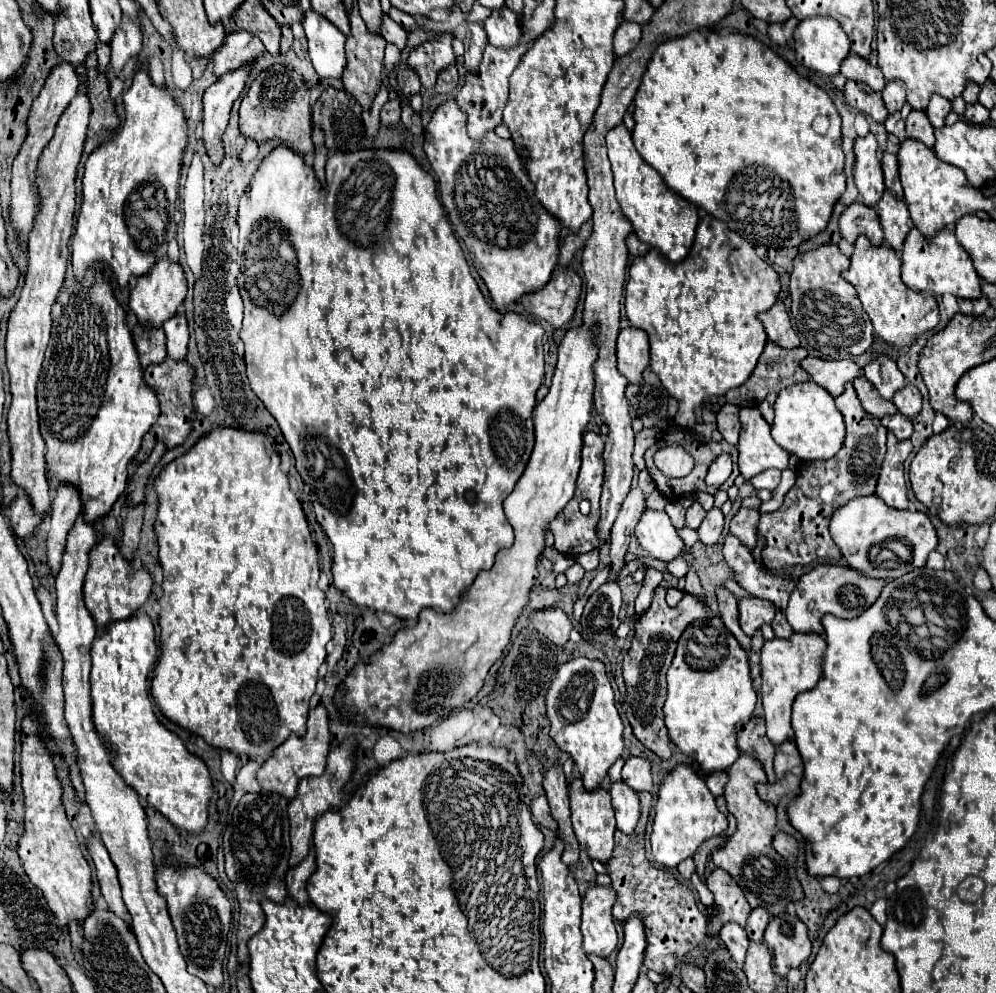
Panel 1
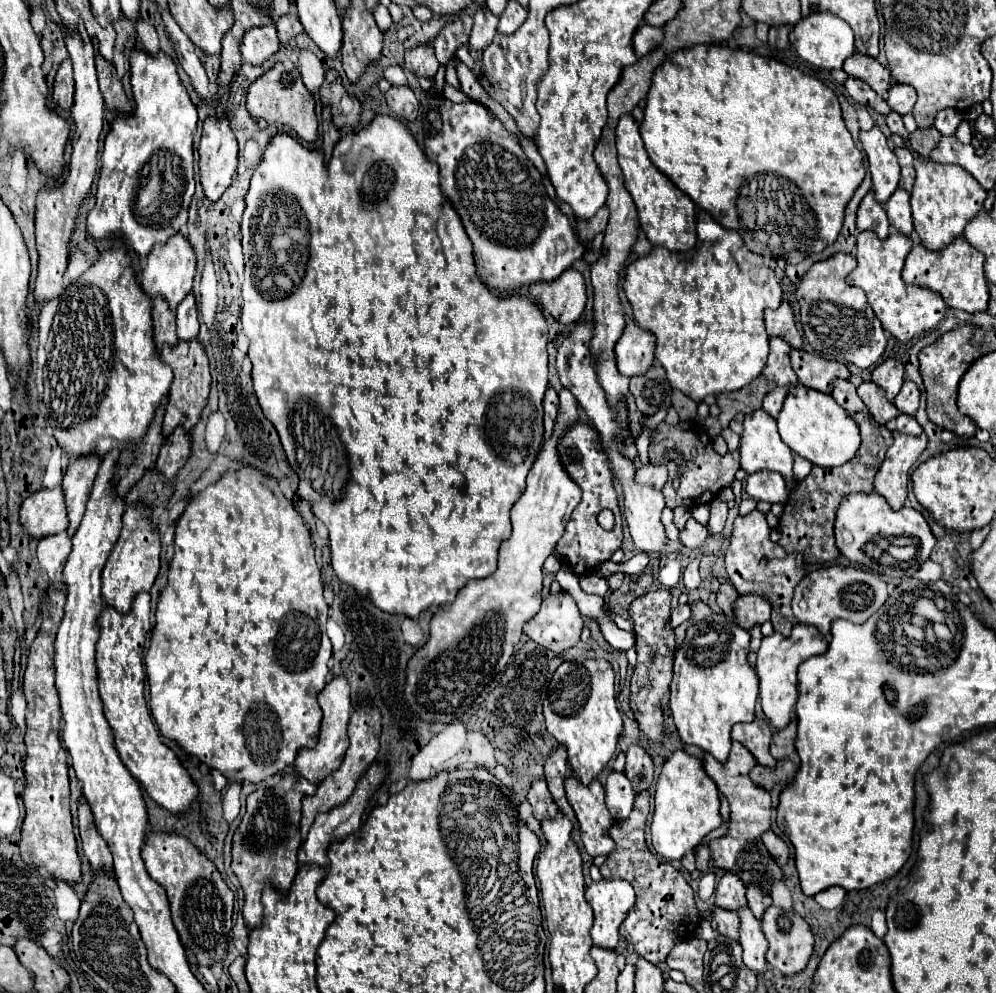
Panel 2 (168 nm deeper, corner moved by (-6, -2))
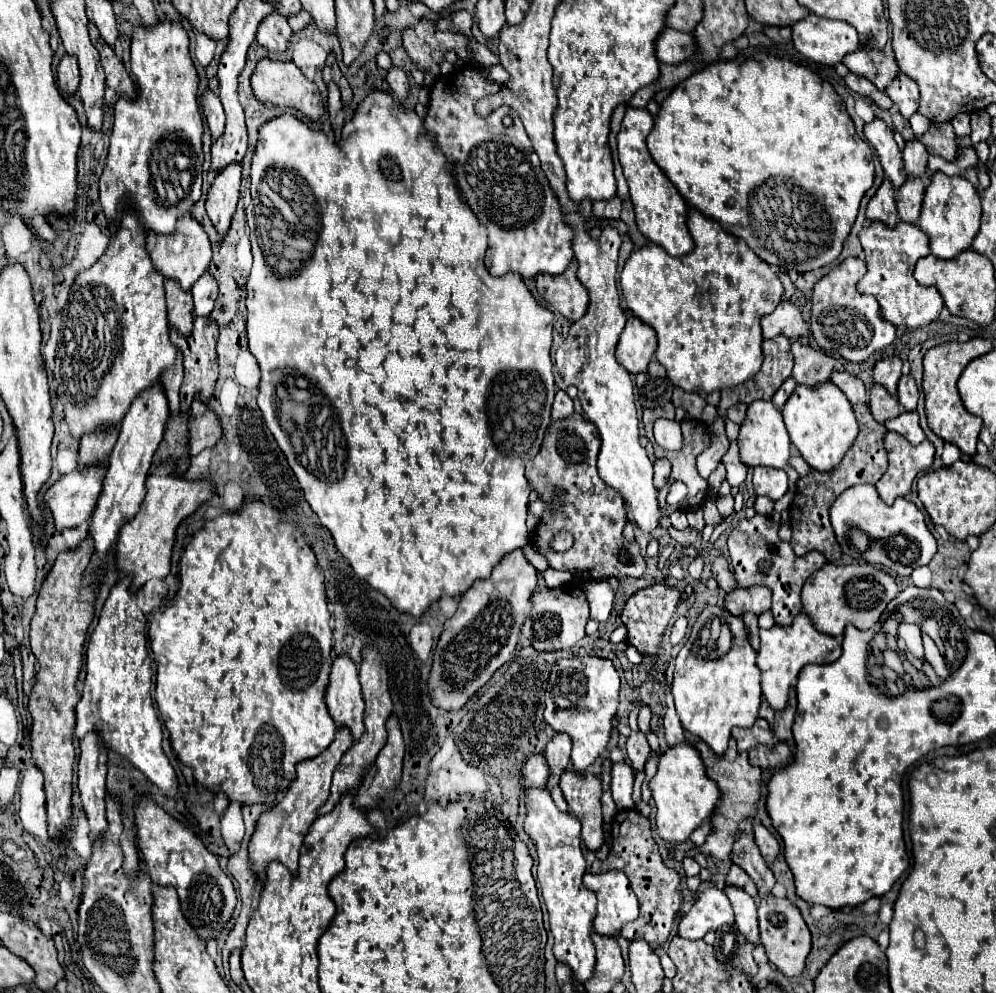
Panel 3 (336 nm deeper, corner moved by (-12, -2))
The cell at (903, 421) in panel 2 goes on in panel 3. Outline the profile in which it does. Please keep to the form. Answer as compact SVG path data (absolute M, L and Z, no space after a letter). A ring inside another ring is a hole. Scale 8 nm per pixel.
M904 410L900 416L884 422L884 426L890 432L902 434L914 446L918 446L926 438L924 432L922 432L922 428L920 428L920 424L918 424L918 412L906 412Z

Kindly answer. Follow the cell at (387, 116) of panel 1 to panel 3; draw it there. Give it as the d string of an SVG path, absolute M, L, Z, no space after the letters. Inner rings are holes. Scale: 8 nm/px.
M390 66L390 68L388 68L386 82L390 84L390 88L394 90L394 94L396 94L396 98L398 98L400 102L404 102L404 100L408 98L408 94L410 94L408 78L406 78L406 74L404 74L398 66Z

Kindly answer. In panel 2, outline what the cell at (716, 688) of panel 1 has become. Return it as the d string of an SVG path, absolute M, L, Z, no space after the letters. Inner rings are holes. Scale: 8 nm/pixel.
M714 614L686 630L682 646L676 650L674 678L670 684L670 710L684 744L694 744L726 762L732 746L730 730L738 722L754 720L758 698L758 676L748 666L750 634L736 622Z

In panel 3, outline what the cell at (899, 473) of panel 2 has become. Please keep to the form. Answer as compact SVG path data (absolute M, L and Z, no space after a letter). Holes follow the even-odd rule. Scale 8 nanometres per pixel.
M884 434L884 448L888 452L888 470L878 480L876 488L886 504L892 504L896 496L908 496L914 478L928 470L934 462L934 446L924 440L918 446L910 446L900 434Z

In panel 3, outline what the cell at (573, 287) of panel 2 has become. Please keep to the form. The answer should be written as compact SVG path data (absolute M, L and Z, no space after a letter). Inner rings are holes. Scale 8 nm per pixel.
M572 260L568 268L558 276L550 274L536 276L538 294L570 322L580 320L588 310L588 290L578 280L576 268L578 264L576 260Z

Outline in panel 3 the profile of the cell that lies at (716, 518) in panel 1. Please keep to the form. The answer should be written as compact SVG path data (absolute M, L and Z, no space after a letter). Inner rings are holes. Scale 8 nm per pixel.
M718 496L716 498L716 506L718 506L718 512L724 518L728 518L734 512L734 496Z

